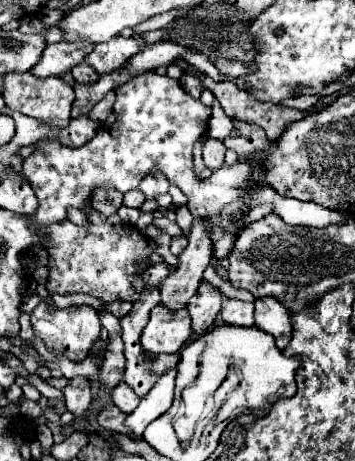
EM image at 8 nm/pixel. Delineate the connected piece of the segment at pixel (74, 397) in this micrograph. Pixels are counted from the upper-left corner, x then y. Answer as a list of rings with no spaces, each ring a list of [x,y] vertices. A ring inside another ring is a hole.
[[[74,378],[70,380],[70,384],[64,388],[64,396],[66,396],[66,408],[68,412],[74,414],[74,418],[86,416],[86,412],[90,410],[90,382],[86,378]]]

